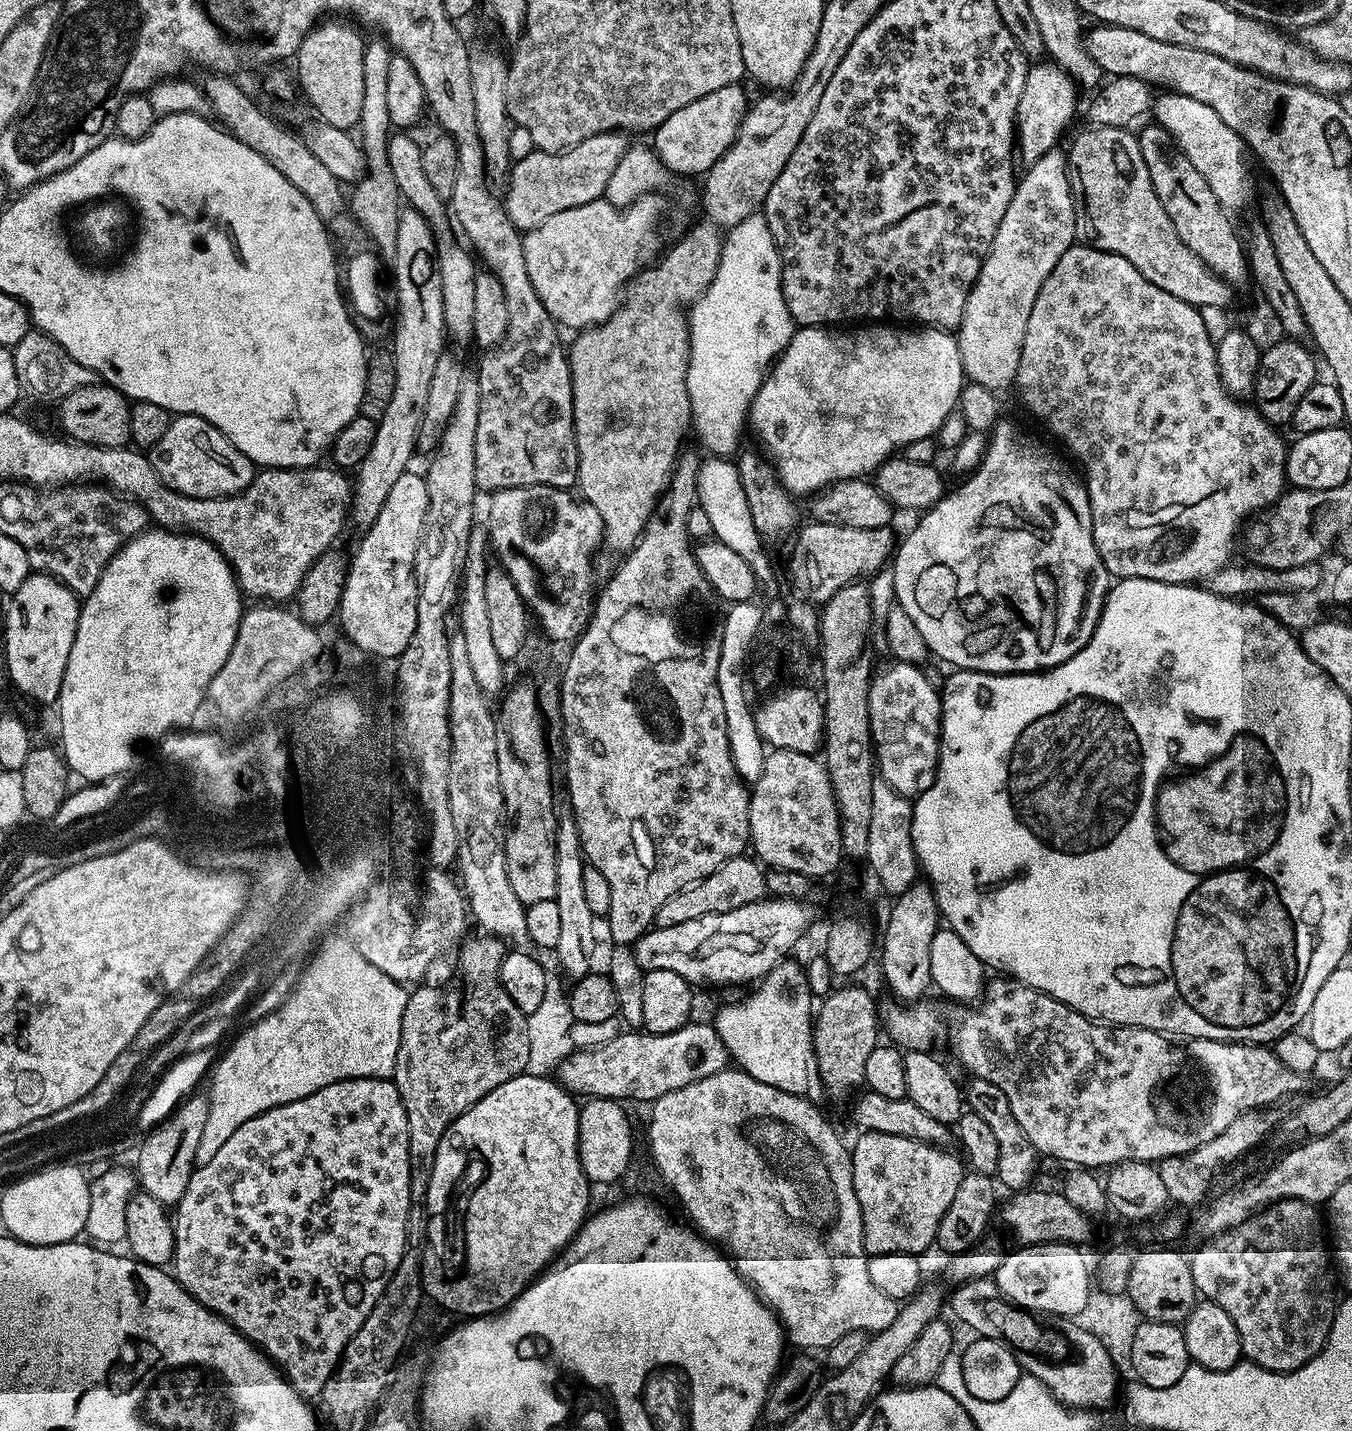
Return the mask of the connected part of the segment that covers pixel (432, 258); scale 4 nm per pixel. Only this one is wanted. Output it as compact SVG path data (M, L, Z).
M401 207L396 216L396 253L390 257L392 272L396 275L396 333L392 336L390 351L396 359L396 377L394 378L394 394L390 394L387 404L383 405L384 417L379 417L374 434L374 446L366 458L362 458L360 467L354 472L354 487L350 505L351 519L356 519L361 526L367 526L378 518L378 510L386 502L386 494L394 487L394 482L409 471L412 452L417 451L417 436L423 411L426 410L427 390L430 378L433 377L434 366L439 356L446 351L446 333L444 330L444 315L442 314L442 282L436 269L436 233L432 230L429 220L418 214L412 208Z

